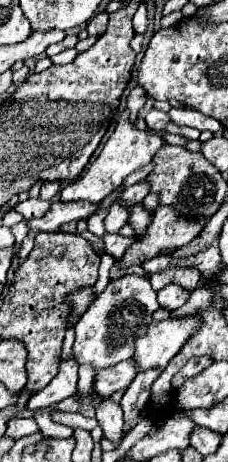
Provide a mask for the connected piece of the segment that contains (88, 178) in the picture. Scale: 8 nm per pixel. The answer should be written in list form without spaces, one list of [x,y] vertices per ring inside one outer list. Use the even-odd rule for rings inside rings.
[[[128,111],[120,113],[120,119],[116,123],[114,133],[108,137],[108,141],[104,143],[100,155],[96,157],[96,161],[74,181],[70,181],[62,191],[60,191],[60,201],[88,201],[88,203],[100,203],[108,191],[114,191],[116,187],[120,187],[120,183],[124,181],[124,177],[128,177],[130,173],[142,169],[144,165],[148,165],[154,157],[154,153],[162,147],[162,139],[160,137],[152,137],[146,135],[142,131],[138,131],[130,119],[128,119]]]

